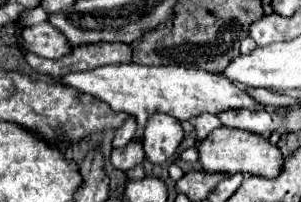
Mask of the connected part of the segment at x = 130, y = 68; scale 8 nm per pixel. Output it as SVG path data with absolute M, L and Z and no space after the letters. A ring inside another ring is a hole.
M135 63L105 65L93 71L69 73L61 77L61 81L65 85L71 85L83 93L89 93L105 101L113 111L135 115L138 132L134 135L134 141L141 139L145 123L153 113L167 113L181 121L187 121L195 119L201 113L219 115L229 109L247 109L247 111L265 109L265 105L255 101L245 89L227 81L223 75L207 73L203 69L185 69L179 65L161 65L161 67L145 67Z

